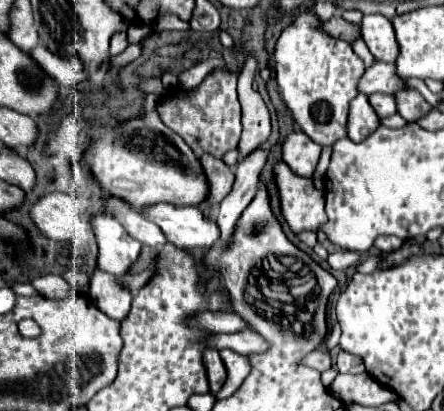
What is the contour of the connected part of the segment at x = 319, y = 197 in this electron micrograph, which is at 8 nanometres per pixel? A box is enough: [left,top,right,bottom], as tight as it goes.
[275,163,327,233]

